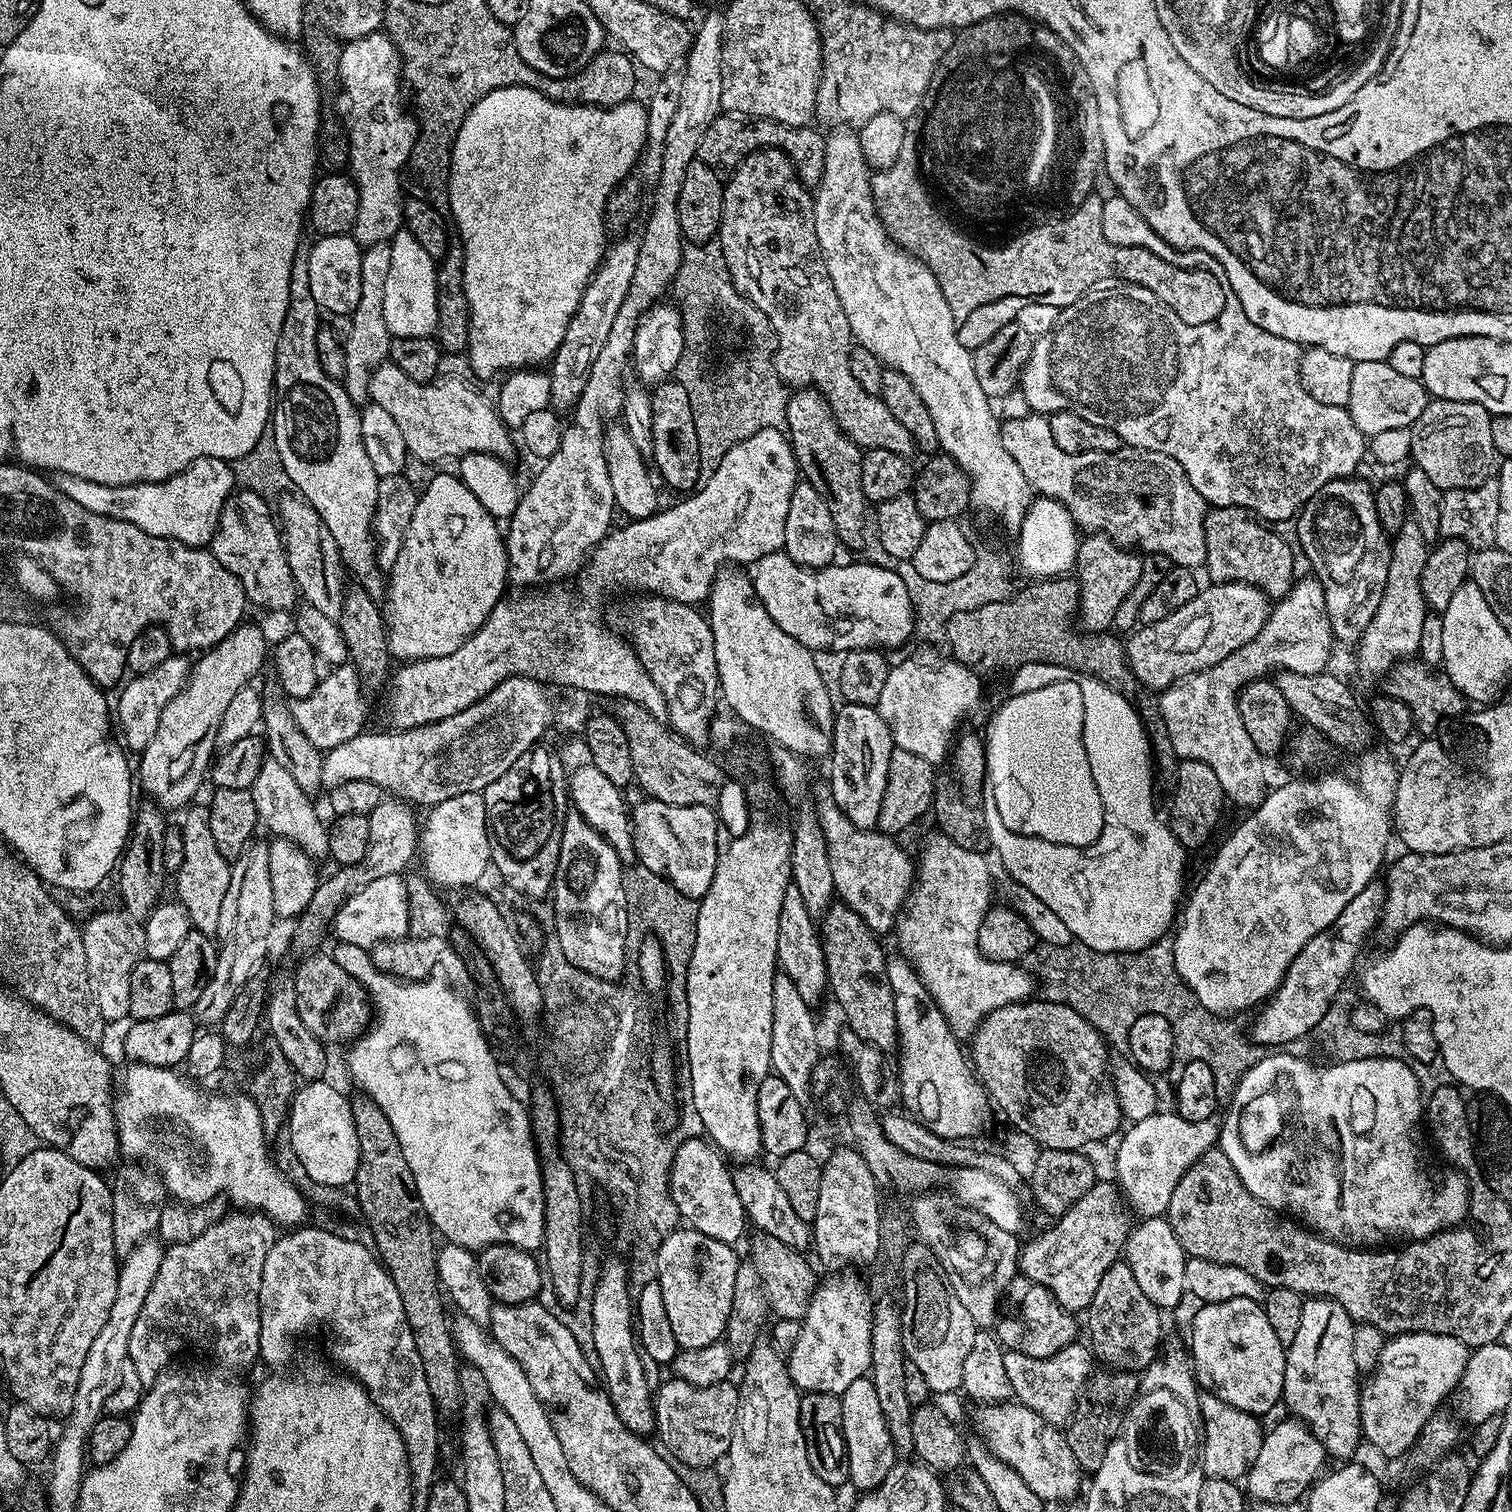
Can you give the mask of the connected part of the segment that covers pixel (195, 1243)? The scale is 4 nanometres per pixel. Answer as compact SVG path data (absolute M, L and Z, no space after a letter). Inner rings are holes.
M263 1212L233 1213L217 1224L208 1224L192 1241L171 1245L165 1251L158 1278L154 1278L130 1334L128 1359L134 1362L146 1390L169 1367L172 1356L179 1354L184 1340L209 1352L220 1366L260 1360L262 1262L276 1241L278 1228Z

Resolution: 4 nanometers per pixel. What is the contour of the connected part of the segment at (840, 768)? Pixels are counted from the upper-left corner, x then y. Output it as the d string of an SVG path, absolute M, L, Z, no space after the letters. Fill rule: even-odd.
M841 703L835 709L832 717L832 751L830 761L832 760L832 788L830 794L838 806L838 810L858 830L873 831L878 822L878 810L882 810L882 794L886 794L886 778L890 770L890 754L894 747L892 735L882 722L879 712L870 704L849 704Z

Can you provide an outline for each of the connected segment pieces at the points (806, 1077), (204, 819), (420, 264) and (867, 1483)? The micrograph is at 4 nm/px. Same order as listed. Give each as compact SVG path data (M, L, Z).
M778 978L772 990L774 1012L770 1022L770 1058L771 1071L790 1086L794 1098L803 1105L809 1103L812 1096L812 1071L816 1068L816 1020L812 1017L813 1009L798 995L794 982Z
M193 803L183 813L185 816L182 831L186 842L186 858L179 870L174 873L174 880L176 880L174 896L178 903L186 906L193 929L215 937L218 933L218 914L221 911L221 903L230 885L232 864L226 858L222 858L222 853L218 851L218 846L214 843L214 834L210 834L208 804L200 803Z
M406 230L395 232L390 241L390 271L386 273L386 294L382 294L382 318L386 318L388 335L398 338L426 338L438 326L438 286L436 285L437 257L426 254L426 249L414 234Z
M867 1375L857 1380L849 1379L843 1392L839 1393L842 1402L842 1434L844 1435L844 1452L848 1455L848 1478L851 1487L867 1490L877 1488L898 1463L896 1447L890 1438L886 1418L882 1414L882 1402L878 1402L878 1390Z

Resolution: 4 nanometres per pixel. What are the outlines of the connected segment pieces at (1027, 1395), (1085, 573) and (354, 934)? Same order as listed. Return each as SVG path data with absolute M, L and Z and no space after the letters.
M1070 1343L1058 1350L1058 1354L1050 1354L1046 1358L1030 1358L1030 1354L1011 1350L1005 1351L1002 1358L1013 1397L1050 1424L1064 1426L1072 1419L1078 1394L1094 1371L1094 1353L1087 1343L1080 1343Z
M1091 533L1081 539L1075 567L1080 584L1080 624L1085 631L1105 632L1113 625L1116 609L1130 594L1140 578L1142 561L1143 559L1135 551L1117 544L1104 533Z
M396 875L375 879L370 886L365 886L354 893L337 910L331 931L336 931L336 940L341 944L362 946L371 950L383 940L399 940L409 935L408 931L408 895L404 885L404 876Z

